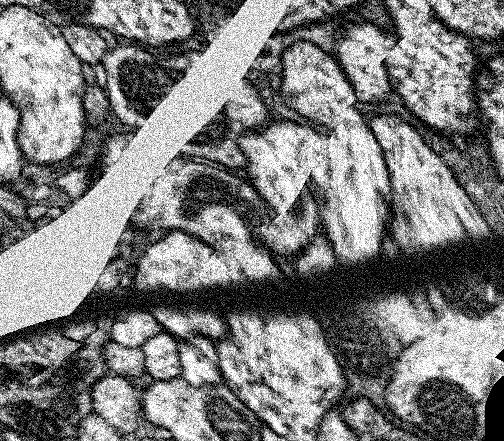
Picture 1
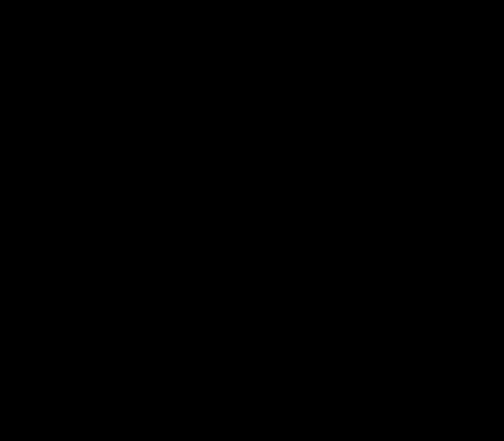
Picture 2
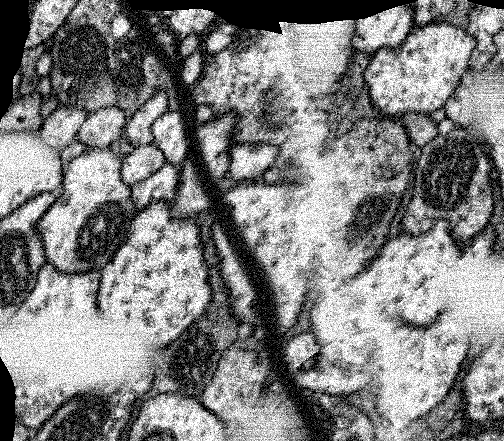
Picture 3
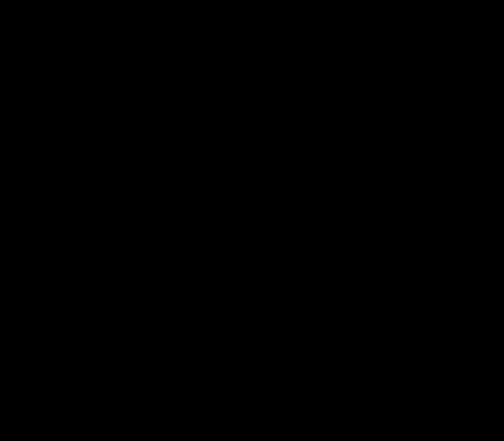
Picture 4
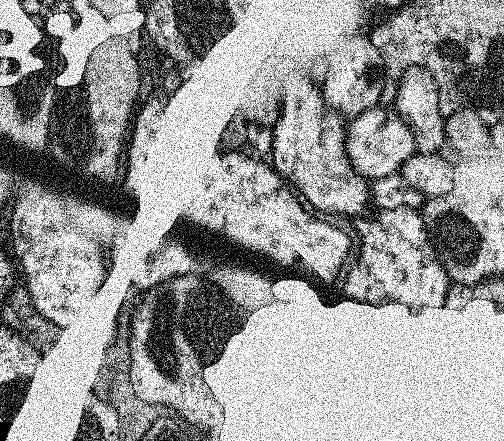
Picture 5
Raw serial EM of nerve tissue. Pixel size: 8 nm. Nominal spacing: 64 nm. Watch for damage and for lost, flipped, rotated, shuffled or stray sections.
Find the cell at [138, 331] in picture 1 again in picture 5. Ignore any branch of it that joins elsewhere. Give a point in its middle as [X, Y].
[378, 148]

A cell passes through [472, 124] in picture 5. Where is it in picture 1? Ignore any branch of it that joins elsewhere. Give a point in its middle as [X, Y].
[118, 400]

